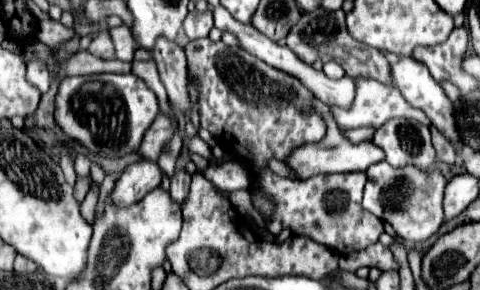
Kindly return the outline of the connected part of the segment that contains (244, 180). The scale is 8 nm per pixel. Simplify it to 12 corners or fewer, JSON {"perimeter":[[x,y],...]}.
{"perimeter":[[238,162],[208,165],[205,178],[221,190],[251,186],[251,172]]}

